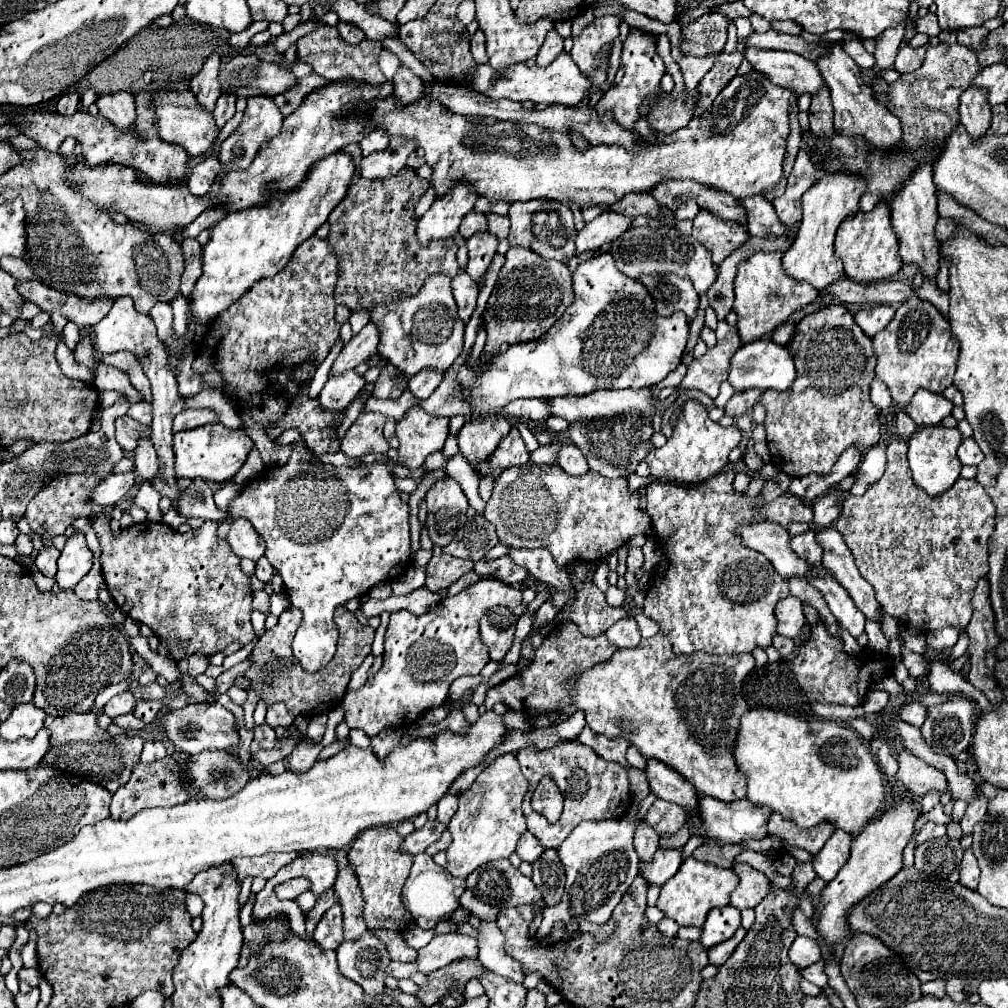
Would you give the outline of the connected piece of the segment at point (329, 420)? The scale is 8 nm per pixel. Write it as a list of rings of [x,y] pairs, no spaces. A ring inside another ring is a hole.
[[[312,235],[296,249],[294,257],[280,273],[254,283],[254,287],[242,299],[230,305],[230,309],[226,309],[212,323],[206,343],[197,351],[192,365],[194,373],[202,375],[202,383],[206,389],[218,389],[234,405],[246,405],[238,407],[238,413],[248,409],[252,419],[264,427],[270,439],[276,439],[286,429],[298,429],[302,433],[306,447],[314,455],[336,453],[340,449],[336,427],[344,419],[342,413],[324,411],[318,399],[308,397],[308,387],[312,377],[340,333],[340,325],[334,321],[336,281],[338,281],[336,253],[332,251],[326,239],[318,239]]]

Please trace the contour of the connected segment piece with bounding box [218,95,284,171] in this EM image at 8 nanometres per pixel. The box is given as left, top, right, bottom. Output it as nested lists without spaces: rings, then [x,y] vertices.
[[[258,95],[254,99],[248,99],[248,107],[244,111],[244,119],[238,127],[238,131],[234,135],[230,135],[226,141],[222,141],[220,151],[218,151],[218,159],[220,163],[228,169],[228,171],[236,171],[236,169],[248,169],[250,163],[254,161],[256,153],[260,151],[260,147],[264,143],[268,143],[272,137],[276,137],[282,129],[282,113],[276,107],[272,97],[266,95]]]

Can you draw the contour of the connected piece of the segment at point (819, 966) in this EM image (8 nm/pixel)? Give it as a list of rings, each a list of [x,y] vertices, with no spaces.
[[[820,959],[820,961],[812,963],[810,967],[802,969],[800,975],[802,975],[806,981],[810,981],[810,983],[822,987],[822,989],[828,985],[828,977],[826,977],[826,973],[824,973],[824,959]]]

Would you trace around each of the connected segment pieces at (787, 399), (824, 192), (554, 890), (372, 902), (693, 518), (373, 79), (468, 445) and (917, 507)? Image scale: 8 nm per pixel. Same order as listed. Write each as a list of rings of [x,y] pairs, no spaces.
[[[828,305],[816,313],[806,315],[798,325],[794,337],[786,343],[794,365],[796,379],[786,391],[764,391],[758,399],[766,407],[766,441],[772,455],[772,465],[790,477],[804,477],[810,473],[826,475],[838,457],[848,449],[856,447],[860,453],[868,451],[880,441],[878,409],[870,401],[870,381],[874,379],[876,355],[872,339],[862,333],[854,323],[852,313],[842,305]]]
[[[828,175],[826,179],[820,179],[810,191],[802,195],[802,211],[804,221],[800,223],[800,233],[796,235],[790,249],[784,253],[782,265],[784,273],[796,281],[810,283],[816,291],[822,291],[836,279],[844,275],[842,263],[834,259],[834,235],[838,225],[858,213],[858,199],[862,195],[862,189],[866,189],[866,181],[858,179],[856,175]]]
[[[546,849],[532,863],[532,881],[546,899],[546,905],[558,905],[564,893],[564,867],[556,849]]]
[[[374,827],[370,831],[362,831],[354,841],[354,847],[348,851],[348,861],[356,867],[362,899],[364,899],[363,916],[368,929],[390,929],[396,933],[406,931],[414,925],[412,915],[400,901],[400,891],[404,881],[410,875],[414,857],[400,853],[400,843],[404,839],[396,833],[394,827]]]
[[[724,469],[712,479],[680,487],[676,483],[662,483],[652,481],[648,485],[648,515],[652,519],[652,529],[658,537],[658,543],[662,545],[662,561],[654,569],[654,581],[648,589],[642,605],[642,613],[646,617],[652,617],[660,625],[660,633],[666,635],[674,647],[674,651],[680,653],[752,653],[754,647],[766,649],[772,643],[772,637],[776,635],[776,617],[774,607],[780,599],[788,597],[786,581],[770,567],[770,561],[758,553],[750,551],[748,547],[742,547],[742,541],[736,537],[738,525],[752,523],[754,515],[764,513],[768,521],[788,525],[788,523],[812,523],[812,509],[802,505],[798,497],[794,495],[782,495],[774,503],[762,507],[762,509],[750,509],[748,495],[736,493],[732,489],[734,471]]]
[[[322,25],[298,39],[296,43],[298,47],[298,57],[304,63],[310,63],[314,73],[330,79],[330,81],[340,81],[340,79],[354,79],[354,81],[366,81],[370,85],[382,85],[386,83],[380,67],[378,67],[378,55],[382,51],[382,43],[376,41],[368,41],[364,45],[350,45],[346,41],[342,41],[337,27],[328,27]]]
[[[492,415],[486,419],[474,419],[458,433],[458,447],[470,467],[478,473],[478,463],[488,461],[498,443],[508,435],[510,421]]]
[[[892,441],[886,447],[888,463],[884,477],[872,485],[862,497],[846,497],[842,503],[836,529],[842,533],[848,549],[856,559],[860,575],[874,587],[882,609],[900,623],[920,631],[936,631],[944,627],[964,629],[972,617],[970,599],[978,579],[988,575],[988,537],[994,531],[994,503],[976,479],[960,477],[946,493],[938,497],[926,495],[914,481],[908,467],[908,443]]]

